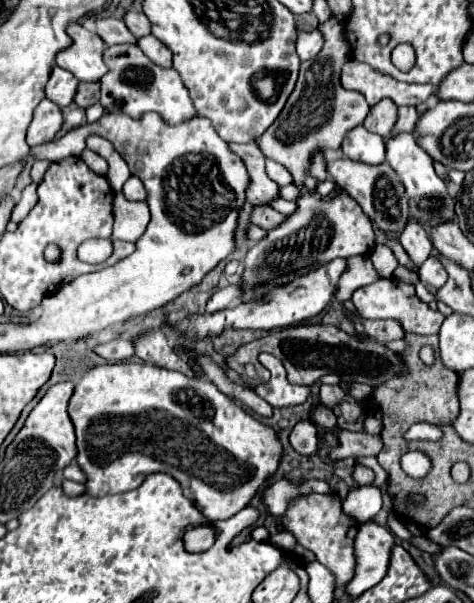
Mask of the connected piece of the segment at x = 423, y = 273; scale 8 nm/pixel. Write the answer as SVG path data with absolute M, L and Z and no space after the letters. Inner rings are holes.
M428 257L428 261L418 269L418 277L424 285L432 285L434 289L440 289L448 279L446 269L442 267L440 259L436 259L436 257Z

